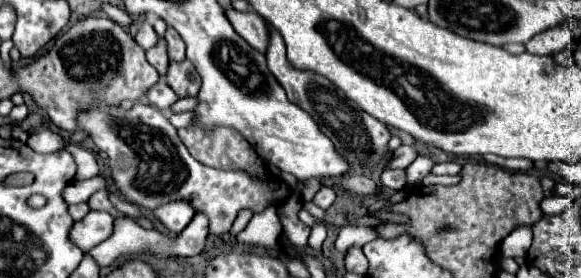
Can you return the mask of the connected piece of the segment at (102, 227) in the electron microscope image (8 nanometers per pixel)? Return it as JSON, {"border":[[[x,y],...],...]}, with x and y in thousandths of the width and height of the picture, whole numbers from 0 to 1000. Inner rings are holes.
{"border":[[[157,755],[143,791],[129,799],[119,849],[143,906],[150,906],[174,878],[174,863],[184,863],[188,835],[194,835],[194,777]]]}

